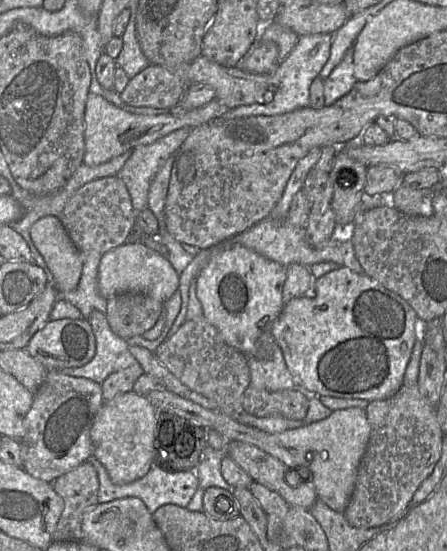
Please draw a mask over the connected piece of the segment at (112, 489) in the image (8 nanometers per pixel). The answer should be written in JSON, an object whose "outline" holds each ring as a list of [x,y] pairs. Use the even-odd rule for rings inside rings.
{"outline":[[[94,457],[88,460],[96,469],[99,479],[98,503],[108,503],[117,499],[135,497],[139,498],[147,507],[148,511],[153,515],[156,510],[167,504],[173,504],[182,508],[187,508],[192,497],[199,488],[199,480],[195,471],[167,471],[158,463],[154,463],[147,474],[131,483],[117,485],[112,483],[104,466]]]}

